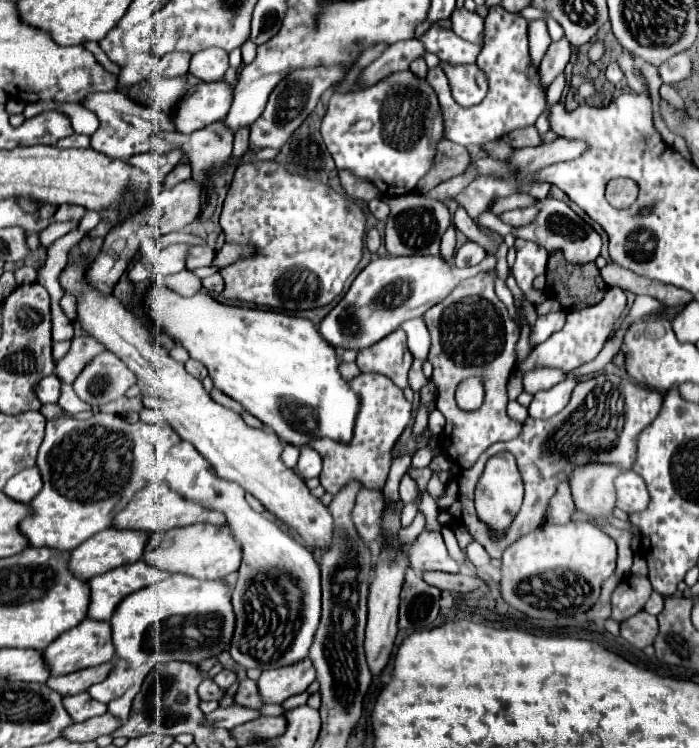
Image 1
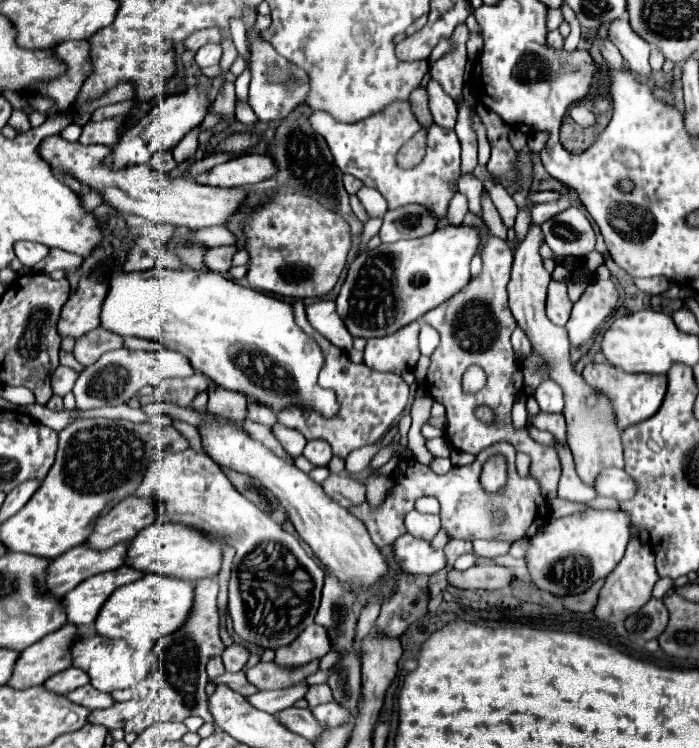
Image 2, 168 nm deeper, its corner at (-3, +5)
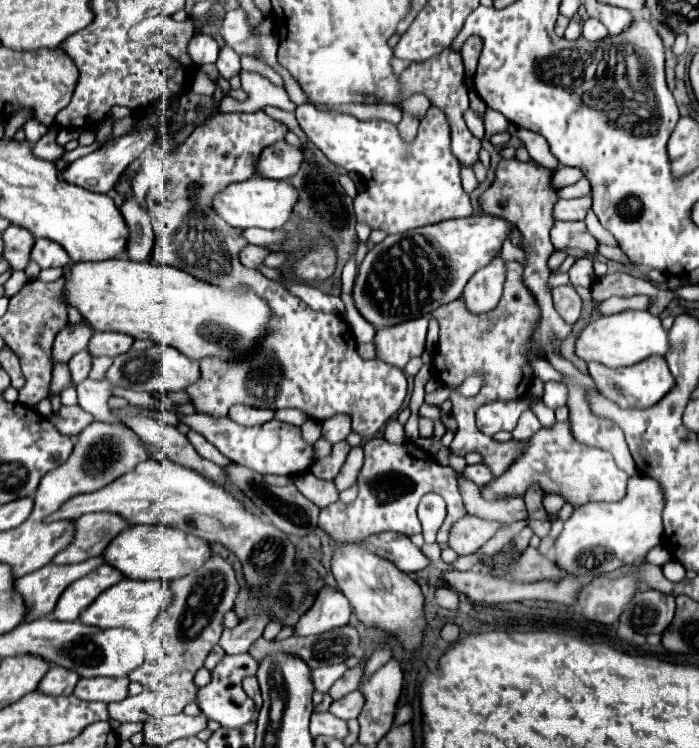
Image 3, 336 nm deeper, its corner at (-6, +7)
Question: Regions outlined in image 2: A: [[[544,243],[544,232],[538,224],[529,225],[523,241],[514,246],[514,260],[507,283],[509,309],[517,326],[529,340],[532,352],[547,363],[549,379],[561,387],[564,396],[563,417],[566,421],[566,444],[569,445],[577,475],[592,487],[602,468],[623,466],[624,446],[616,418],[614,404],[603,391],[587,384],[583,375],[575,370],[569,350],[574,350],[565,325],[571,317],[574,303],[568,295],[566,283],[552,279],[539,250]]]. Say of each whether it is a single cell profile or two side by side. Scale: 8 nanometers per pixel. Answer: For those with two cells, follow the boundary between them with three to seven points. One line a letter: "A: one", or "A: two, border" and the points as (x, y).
A: two, border (551, 278), (547, 284), (545, 313), (554, 323), (564, 327)

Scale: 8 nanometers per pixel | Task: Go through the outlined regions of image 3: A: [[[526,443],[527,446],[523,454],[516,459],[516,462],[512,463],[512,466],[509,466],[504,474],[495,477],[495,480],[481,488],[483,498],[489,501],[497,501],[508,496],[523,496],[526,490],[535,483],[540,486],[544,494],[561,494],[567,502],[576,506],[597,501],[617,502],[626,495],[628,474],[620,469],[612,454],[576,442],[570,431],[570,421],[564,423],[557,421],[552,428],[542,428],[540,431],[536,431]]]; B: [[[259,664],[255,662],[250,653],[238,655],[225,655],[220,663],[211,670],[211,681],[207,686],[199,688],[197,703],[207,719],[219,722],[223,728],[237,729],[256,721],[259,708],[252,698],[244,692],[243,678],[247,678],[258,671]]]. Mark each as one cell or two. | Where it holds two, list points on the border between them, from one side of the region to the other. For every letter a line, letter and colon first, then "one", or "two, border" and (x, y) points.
A: one
B: one

